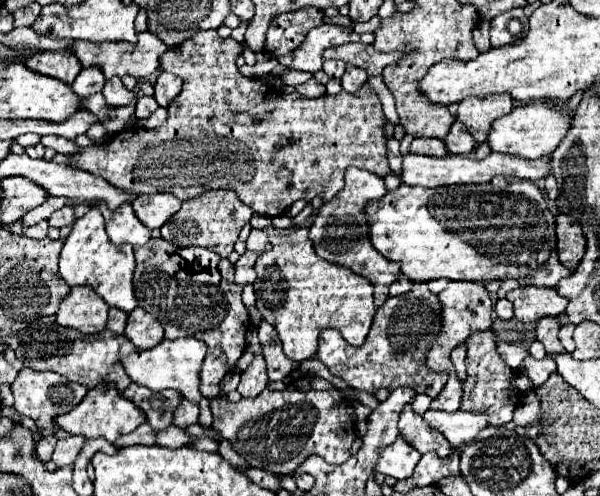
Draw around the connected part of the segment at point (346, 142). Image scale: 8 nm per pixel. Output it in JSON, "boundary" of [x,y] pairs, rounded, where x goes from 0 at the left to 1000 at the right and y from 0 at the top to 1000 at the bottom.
{"boundary":[[[357,58],[333,63],[293,103],[277,103],[267,119],[270,139],[303,155],[305,163],[303,183],[293,196],[293,208],[300,208],[293,220],[303,220],[307,256],[290,256],[287,248],[260,260],[217,252],[170,292],[150,292],[113,313],[117,337],[170,353],[170,361],[190,369],[190,377],[203,377],[203,385],[230,385],[230,393],[273,385],[303,405],[350,381],[387,381],[397,389],[403,409],[420,417],[423,429],[447,438],[477,429],[477,417],[497,401],[520,405],[527,393],[537,393],[540,405],[553,401],[573,377],[573,345],[583,333],[620,345],[633,357],[650,345],[643,321],[643,276],[637,264],[643,240],[630,192],[613,171],[607,171],[597,188],[570,183],[557,196],[537,192],[530,200],[510,200],[497,188],[477,192],[440,171],[433,159],[405,153],[393,129],[400,103],[400,87],[387,75],[370,79]]]}

